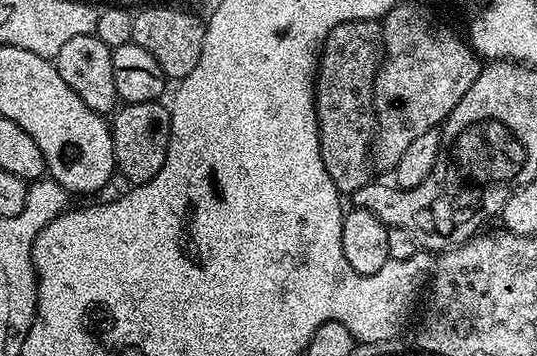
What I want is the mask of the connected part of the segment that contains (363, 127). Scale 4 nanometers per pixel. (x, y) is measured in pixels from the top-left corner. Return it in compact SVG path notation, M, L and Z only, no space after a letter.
M355 20L339 24L331 28L331 32L321 44L313 95L313 102L317 105L319 148L323 156L323 168L327 168L331 184L335 184L342 196L352 196L356 190L362 189L368 183L365 181L369 178L369 170L371 171L371 139L375 133L375 126L371 121L373 78L377 74L382 57L381 28L373 20Z

